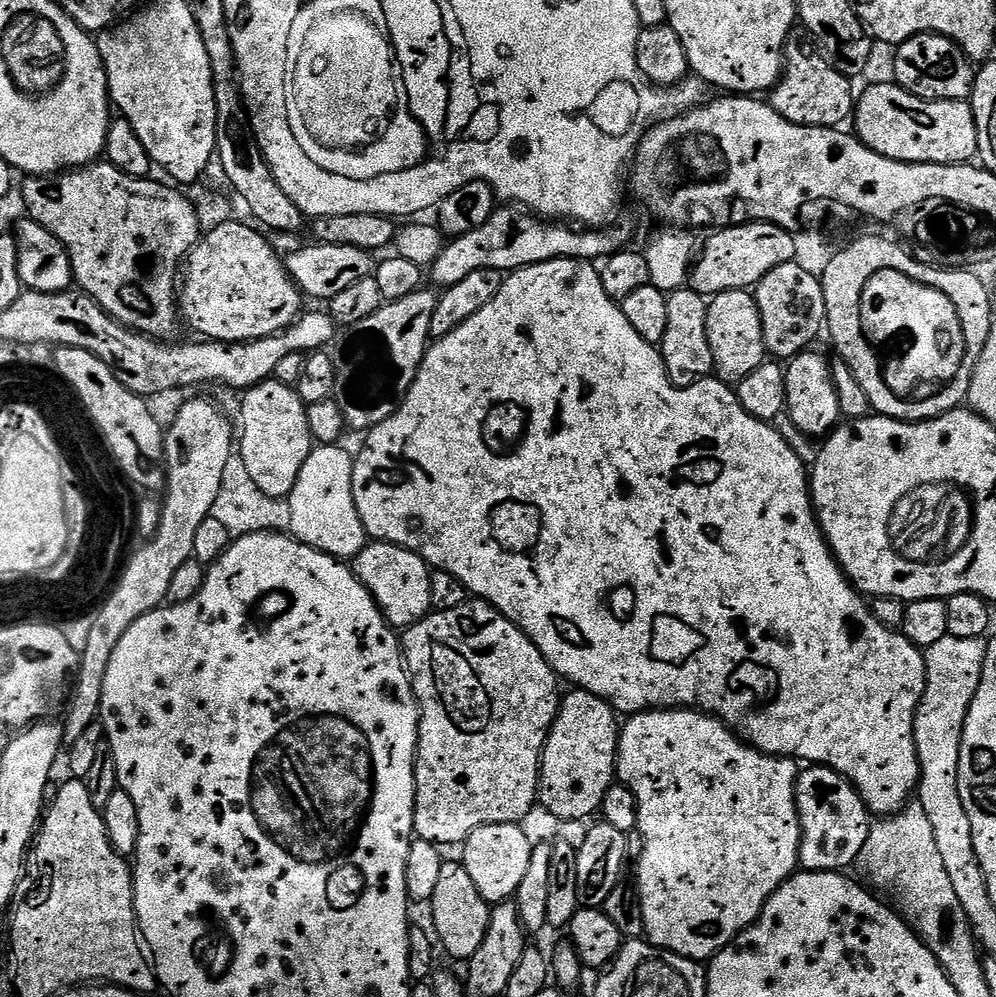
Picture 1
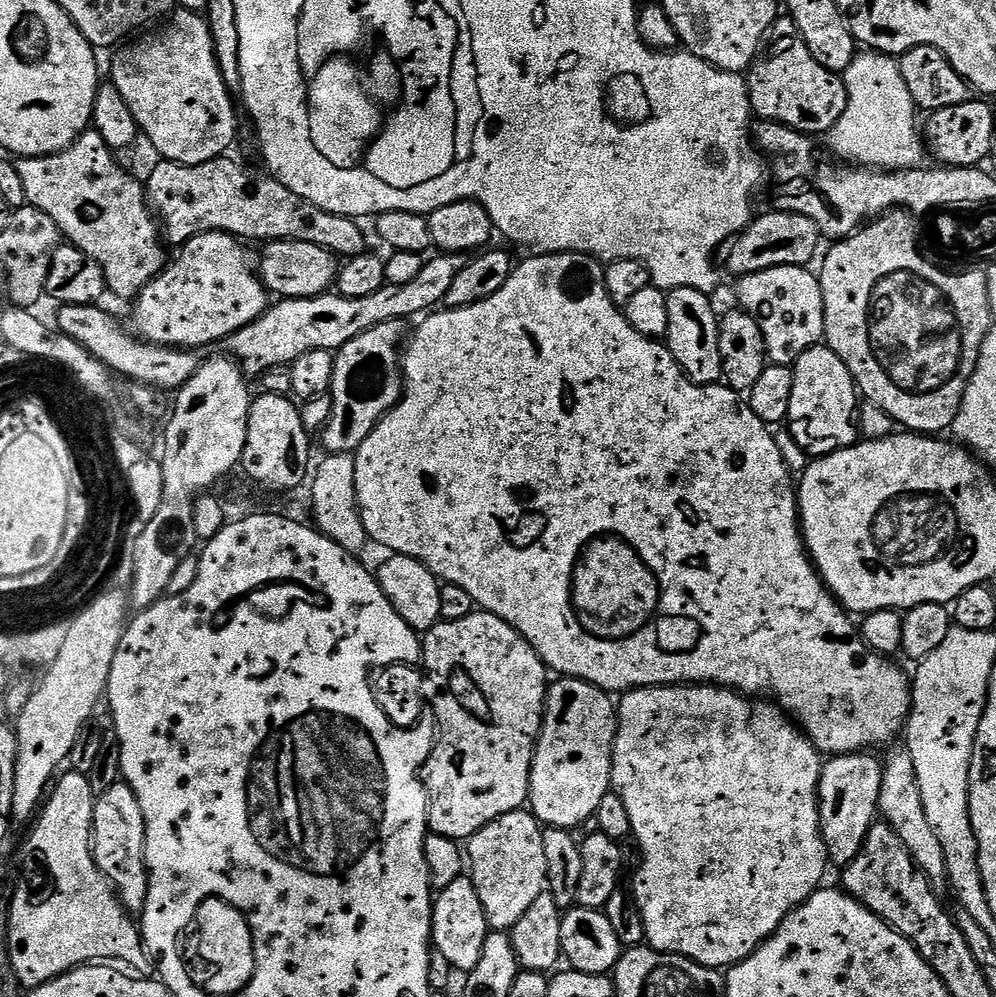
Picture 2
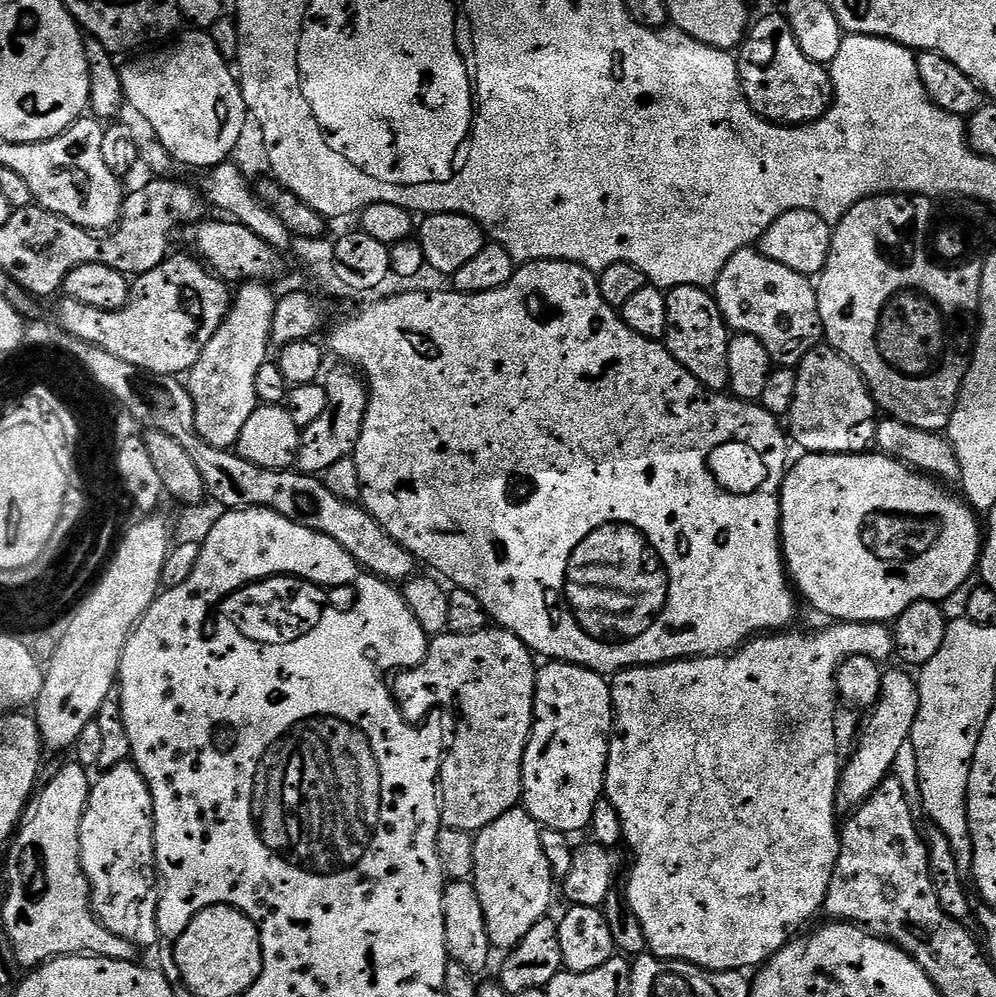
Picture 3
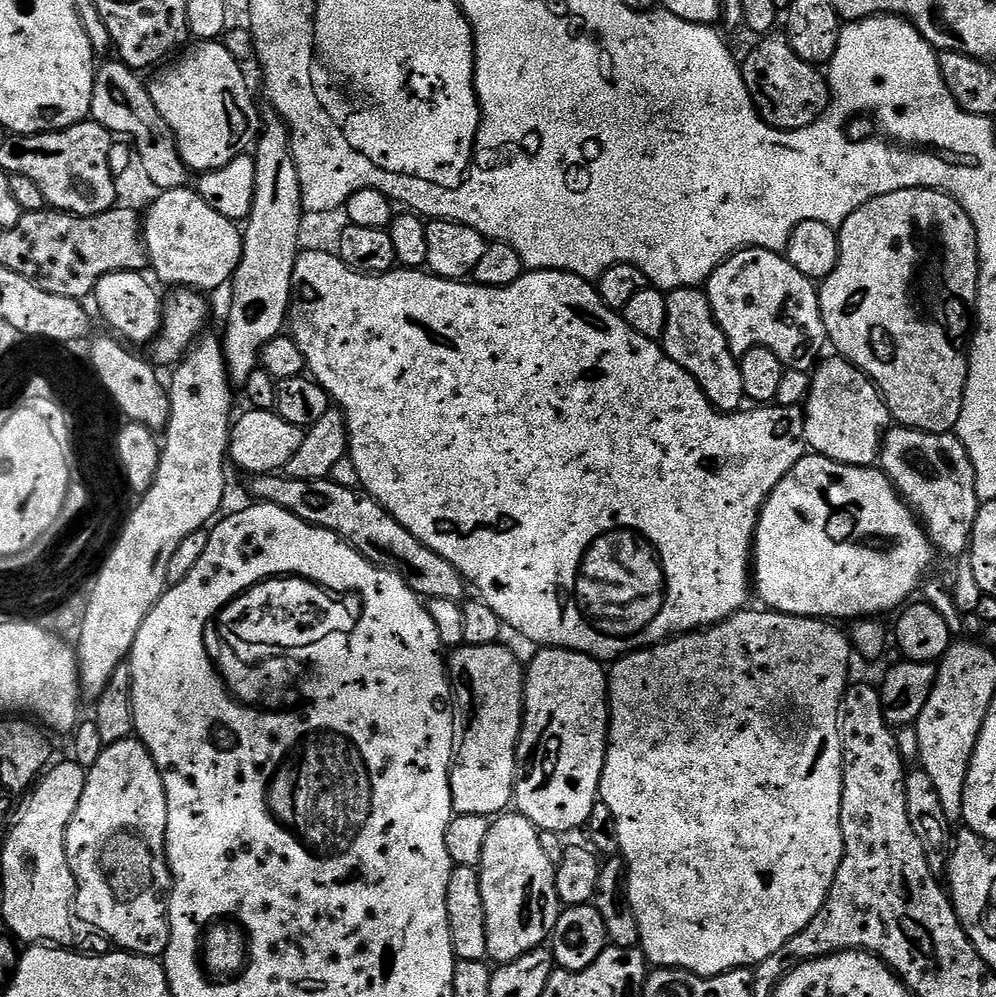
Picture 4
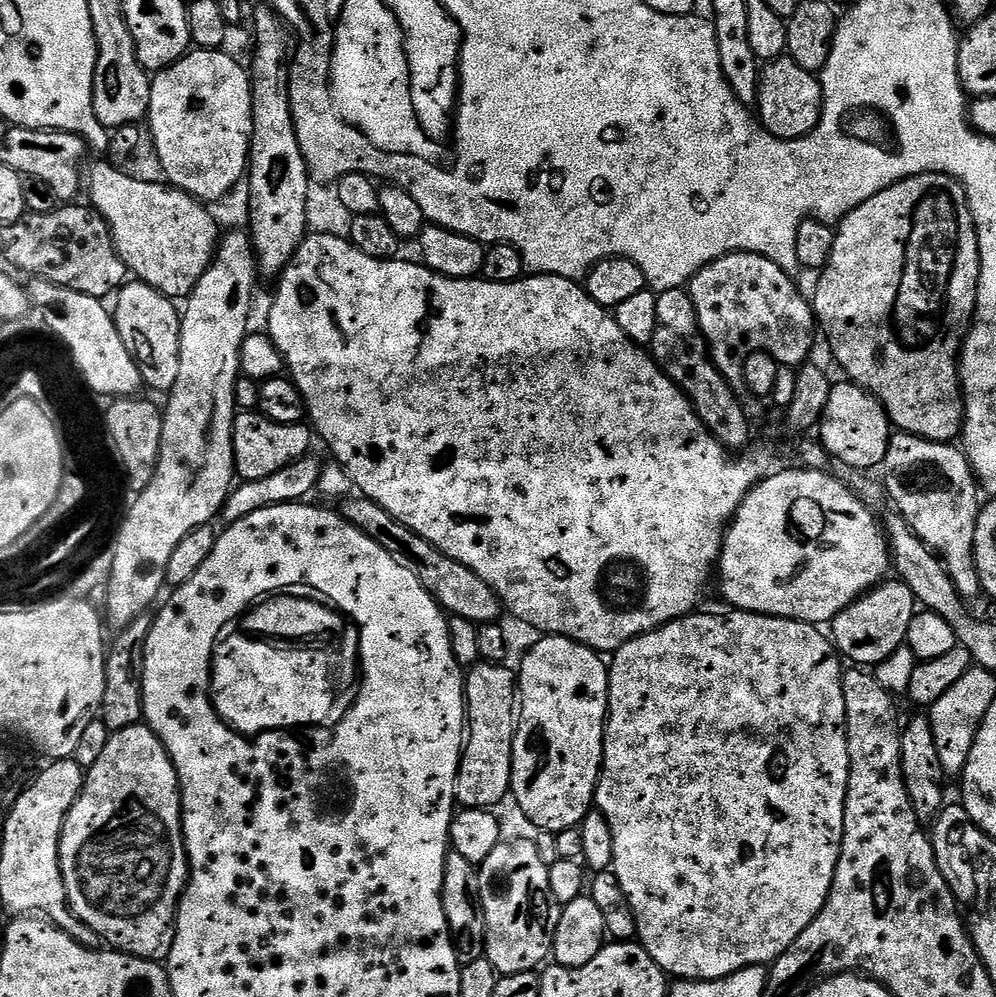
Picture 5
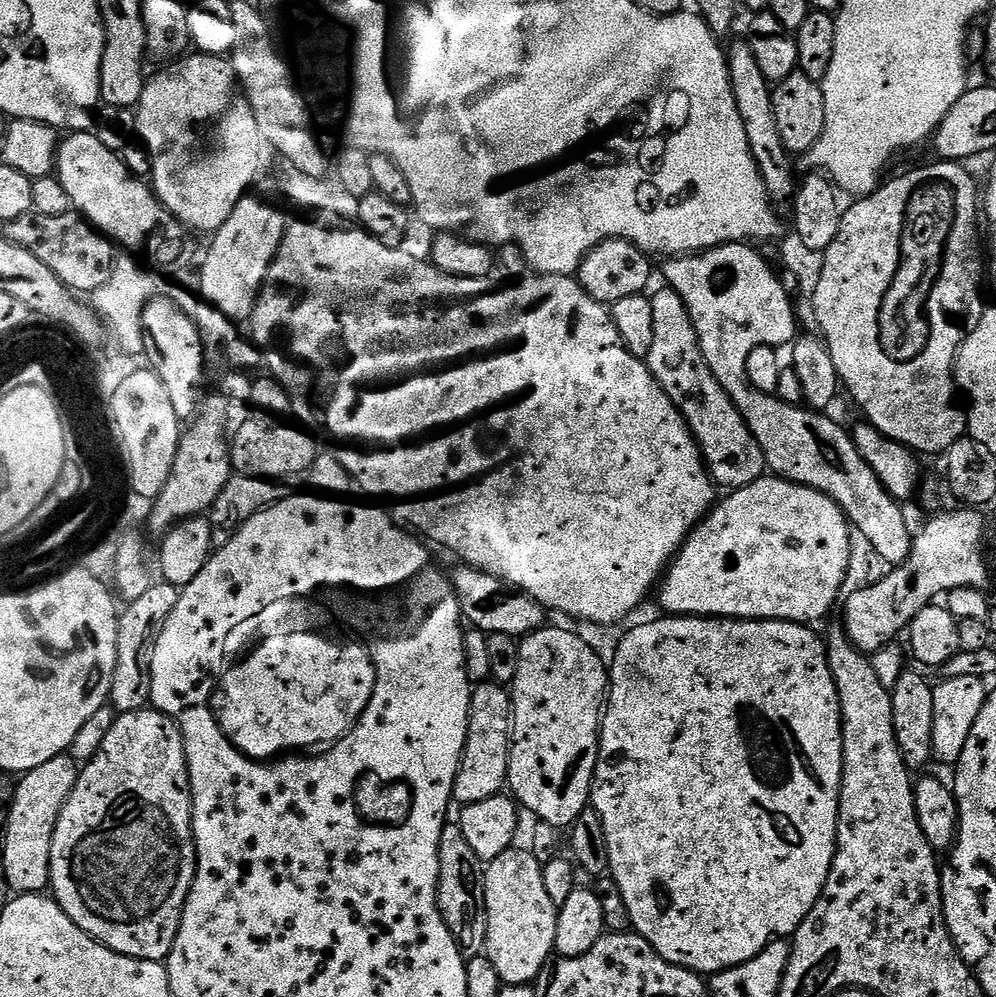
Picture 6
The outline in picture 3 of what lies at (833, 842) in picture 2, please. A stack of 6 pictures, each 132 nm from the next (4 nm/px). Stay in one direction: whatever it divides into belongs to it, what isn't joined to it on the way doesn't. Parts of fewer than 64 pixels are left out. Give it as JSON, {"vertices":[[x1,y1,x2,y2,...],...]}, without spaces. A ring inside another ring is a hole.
{"vertices":[[892,668,885,676,883,673,879,677,878,695,870,712,872,717,869,718,868,725,864,728,860,745,853,750,849,760,847,757,843,765,840,785,836,791,836,807,841,813,851,813,870,798,870,794,878,790,881,782,889,779,898,749,910,744,914,730,914,718,918,718,920,686,915,675,911,676,910,673,903,672,903,670,908,670,900,668]]}

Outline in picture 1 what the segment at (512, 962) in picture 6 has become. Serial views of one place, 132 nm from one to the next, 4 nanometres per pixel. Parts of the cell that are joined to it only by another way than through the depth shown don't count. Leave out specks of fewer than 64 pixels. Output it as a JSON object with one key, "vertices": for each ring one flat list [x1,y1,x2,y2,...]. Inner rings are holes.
{"vertices":[[487,824,478,826,464,841,462,863,474,878,474,886,478,886,478,894,489,906,511,901,515,897,518,886,522,886,522,878,530,867,530,854,534,847,531,840,523,832,520,824]]}

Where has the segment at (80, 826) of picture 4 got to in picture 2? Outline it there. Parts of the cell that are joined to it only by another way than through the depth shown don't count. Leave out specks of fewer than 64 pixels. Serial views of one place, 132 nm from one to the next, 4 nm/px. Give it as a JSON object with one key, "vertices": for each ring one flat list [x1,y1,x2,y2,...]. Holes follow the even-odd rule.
{"vertices":[[123,782,110,786,110,790,99,793,96,809,92,815,92,856,96,865,104,871,104,876,112,883,120,904,130,914,144,911,148,893,148,867,144,857,144,819,142,806,134,798,134,790]]}

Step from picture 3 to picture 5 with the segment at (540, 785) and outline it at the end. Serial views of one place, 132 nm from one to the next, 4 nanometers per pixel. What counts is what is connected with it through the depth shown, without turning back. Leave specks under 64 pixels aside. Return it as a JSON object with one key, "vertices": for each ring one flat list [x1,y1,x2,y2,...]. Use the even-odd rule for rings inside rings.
{"vertices":[[565,636,539,637,540,641,524,656,524,661,518,667,518,719,516,721,516,737,512,743,512,787,511,799,516,799,518,807,524,811,524,816,533,824,533,829,542,832,563,834,567,828,575,829,584,820,584,815,593,807,596,799,596,784,600,780,600,770,604,767,604,726,608,719,608,664,601,653,571,640]]}

